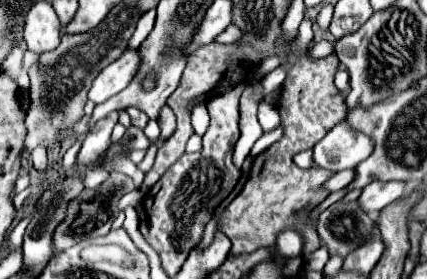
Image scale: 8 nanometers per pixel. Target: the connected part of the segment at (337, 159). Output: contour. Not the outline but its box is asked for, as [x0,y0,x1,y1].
[315,121,373,171]

